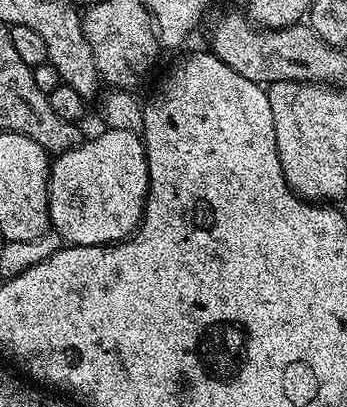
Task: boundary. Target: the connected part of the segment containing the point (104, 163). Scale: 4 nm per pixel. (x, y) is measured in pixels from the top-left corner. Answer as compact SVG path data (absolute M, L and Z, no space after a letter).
M105 128L103 132L98 134L97 137L90 138L89 141L88 138L81 140L79 145L72 146L72 148L59 154L51 162L51 177L48 185L50 225L53 230L56 228L65 237L65 242L74 245L99 245L107 247L115 242L125 240L137 232L138 226L144 216L144 200L148 198L148 156L144 150L141 134L110 128Z

